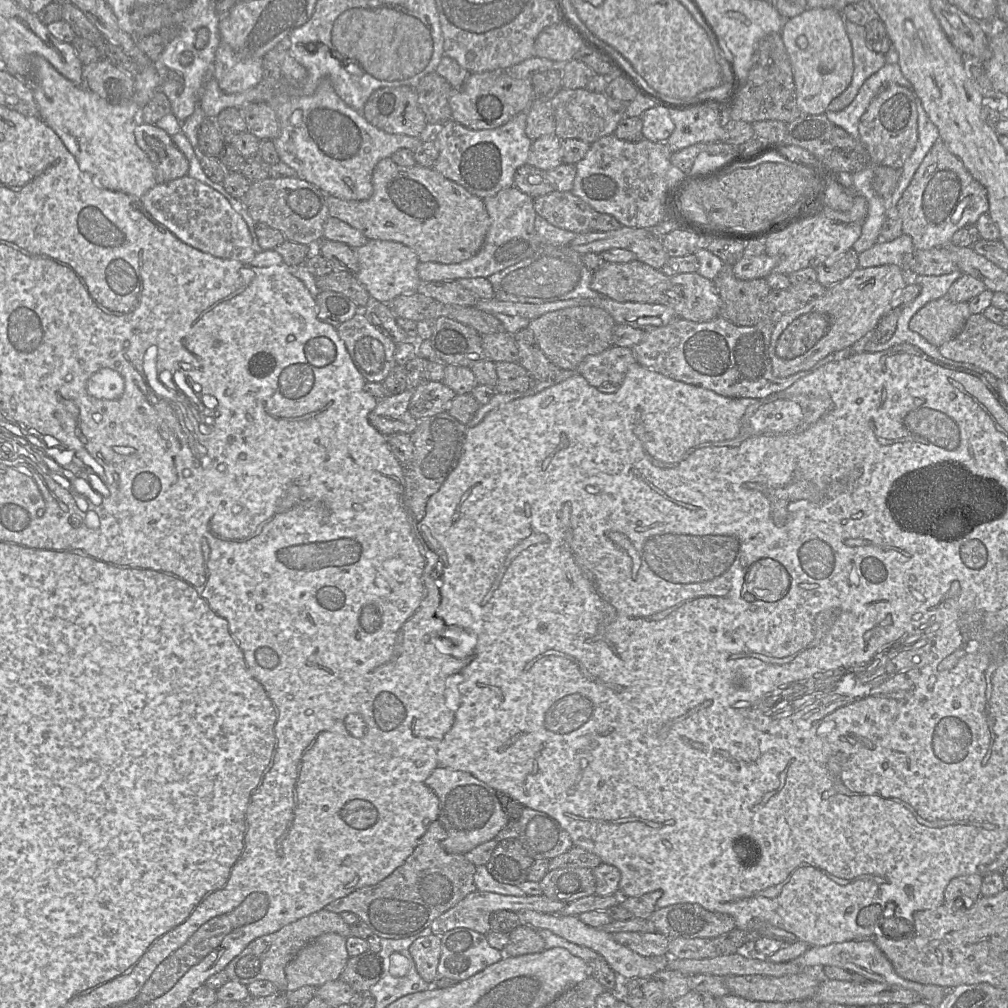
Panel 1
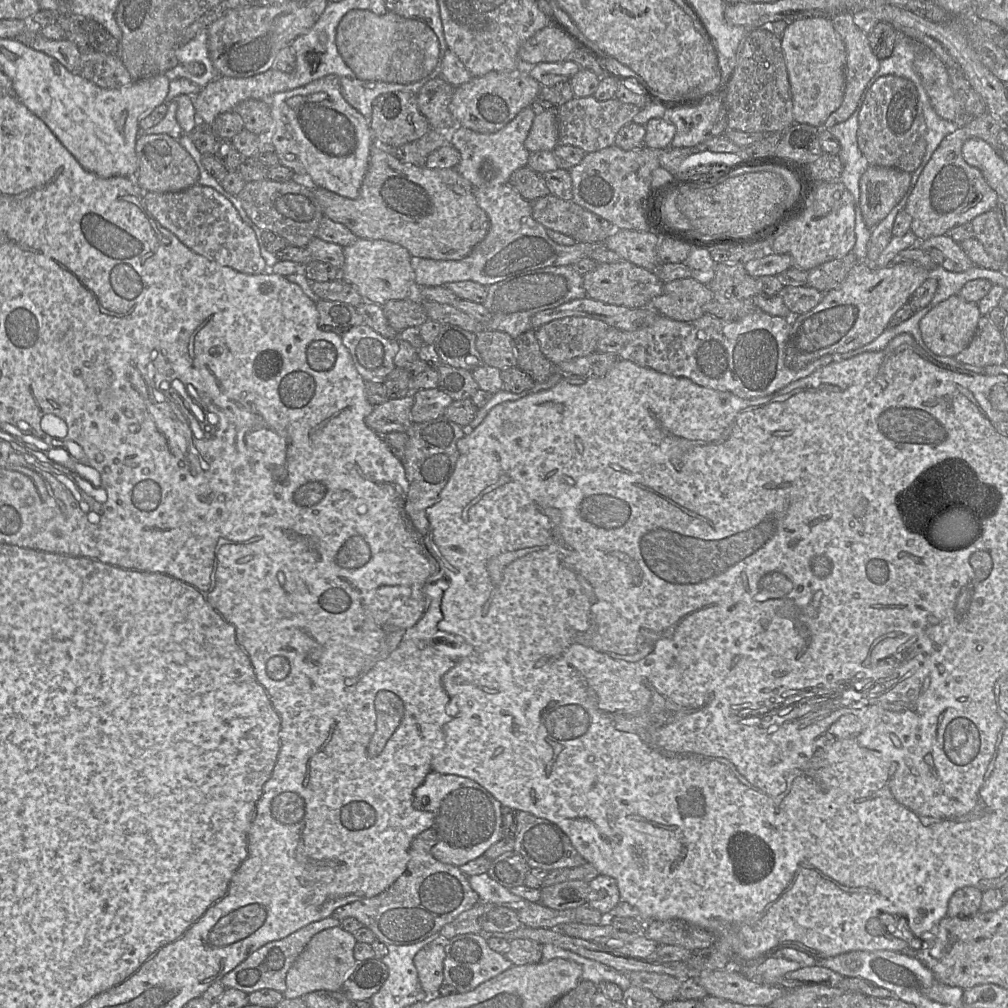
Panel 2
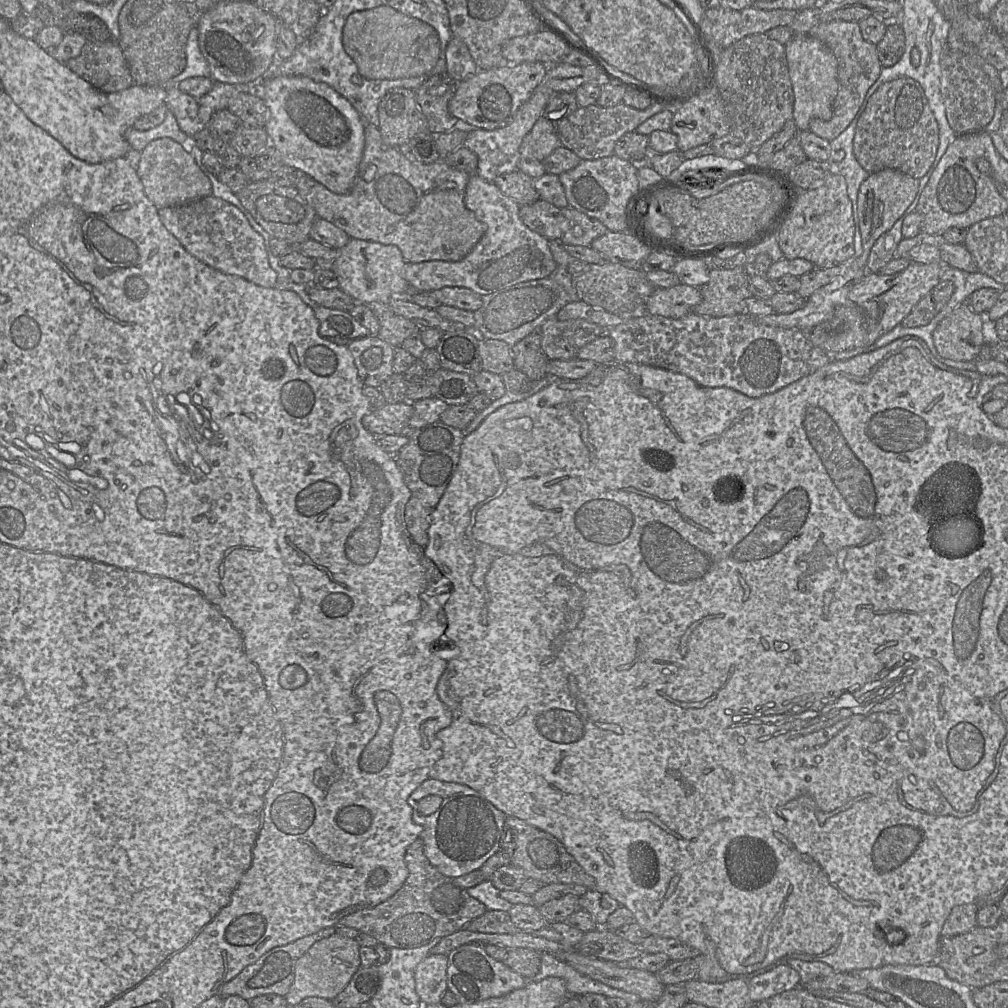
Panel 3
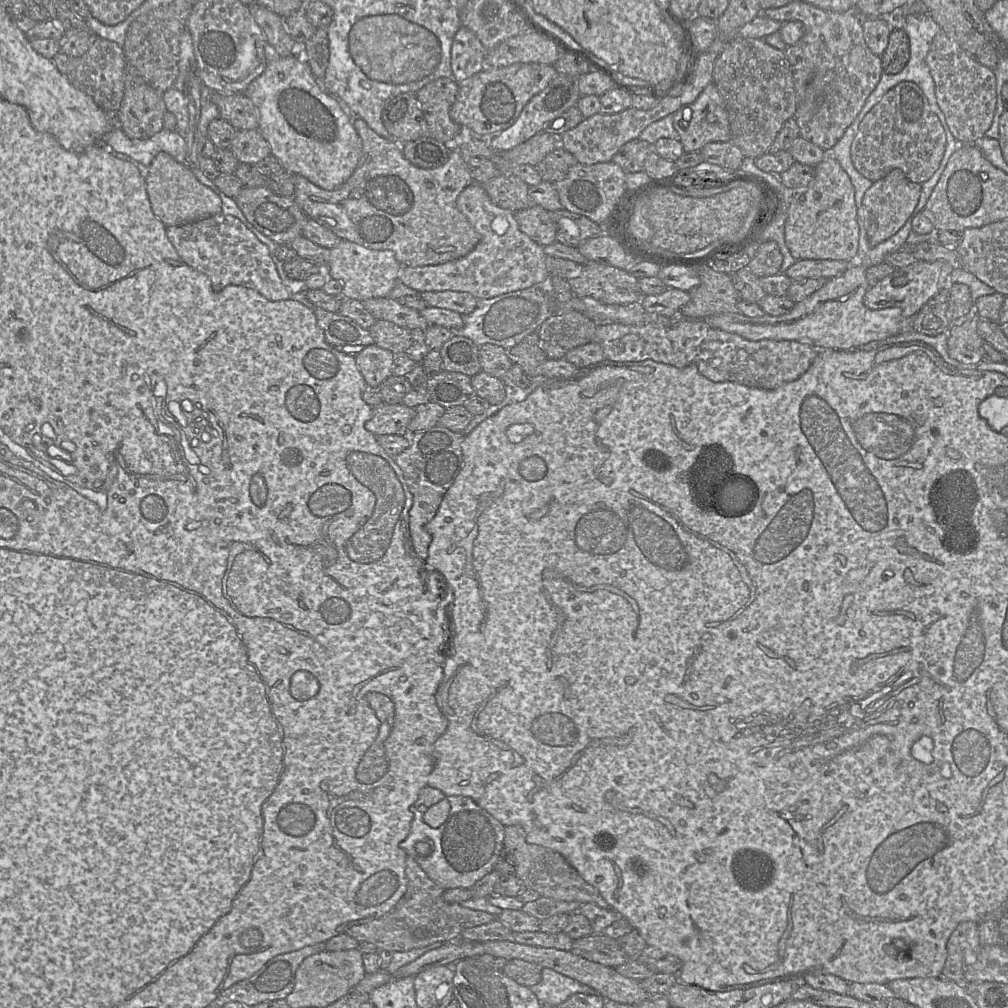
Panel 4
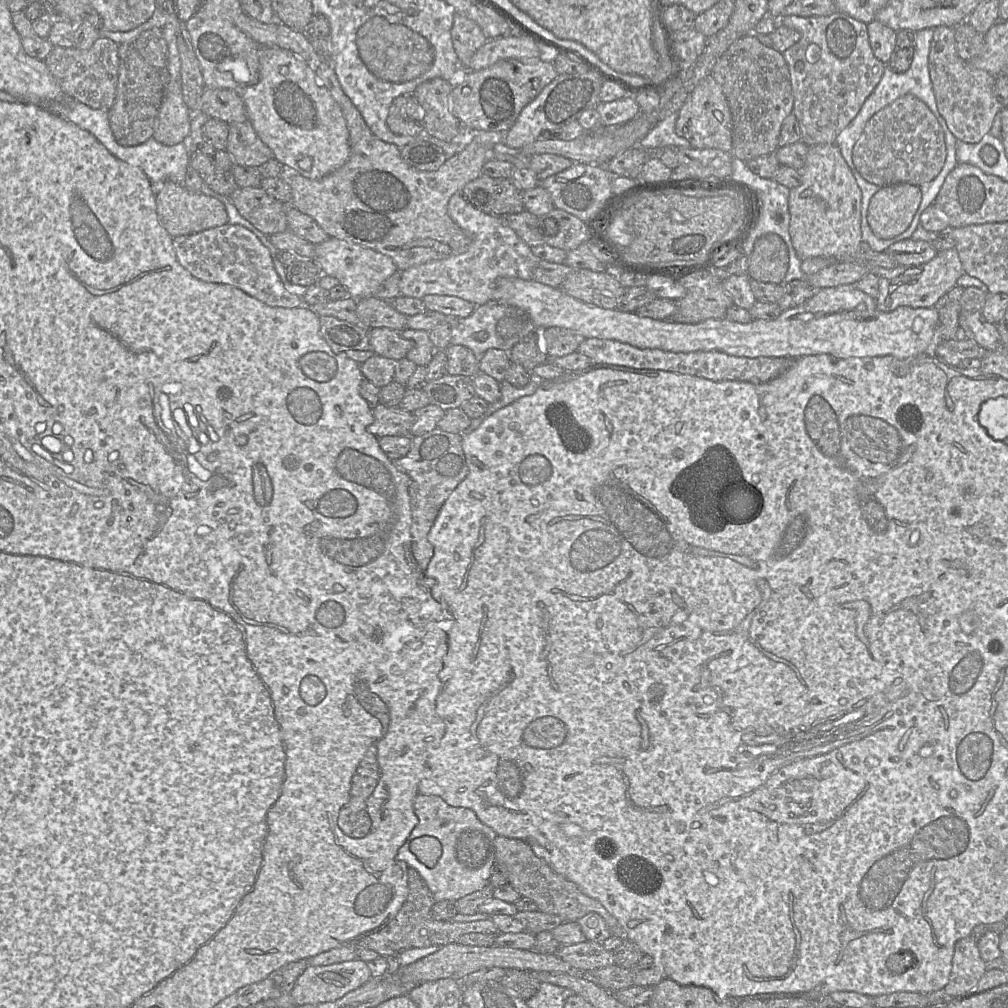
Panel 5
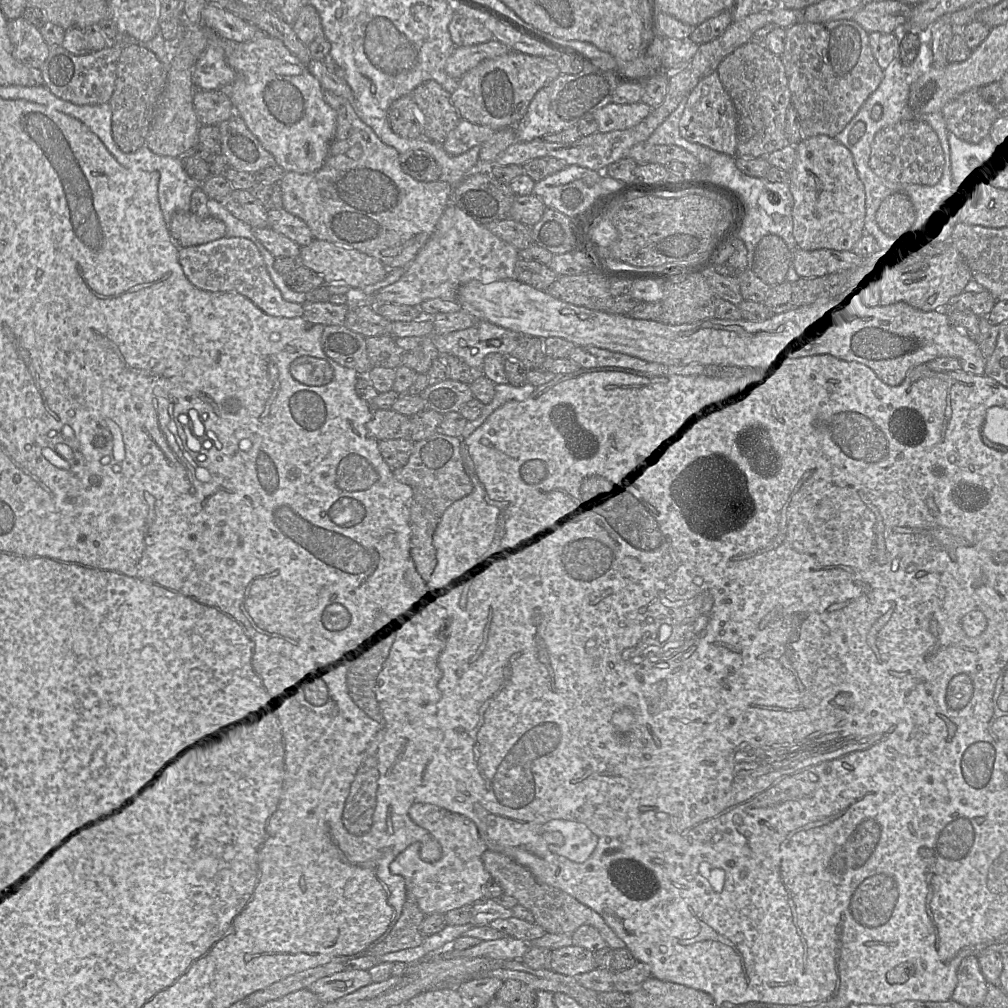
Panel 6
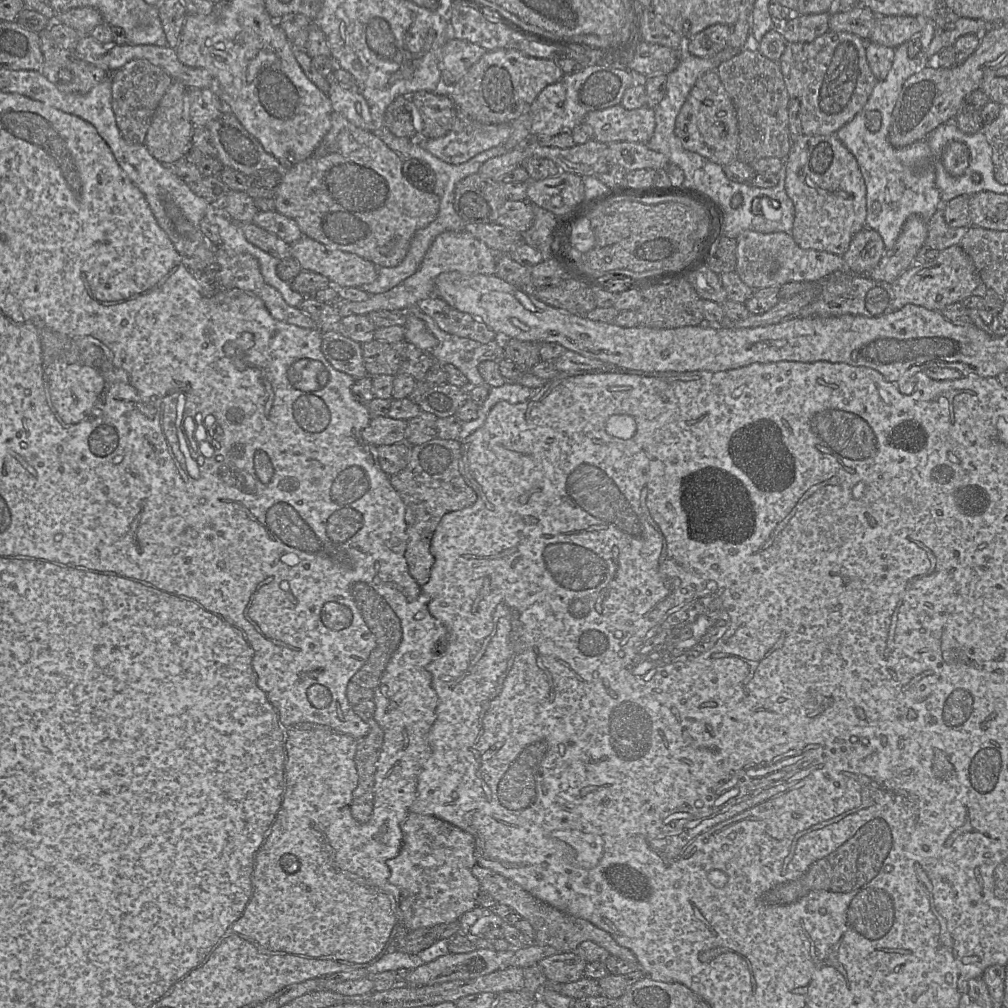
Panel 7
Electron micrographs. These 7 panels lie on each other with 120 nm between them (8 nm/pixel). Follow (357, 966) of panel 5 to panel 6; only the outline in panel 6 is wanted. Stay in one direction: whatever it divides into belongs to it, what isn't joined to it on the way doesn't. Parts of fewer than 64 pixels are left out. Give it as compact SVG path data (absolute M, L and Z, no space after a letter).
M345 969L317 980L309 990L324 1004L334 1002L371 983L373 981L369 971Z

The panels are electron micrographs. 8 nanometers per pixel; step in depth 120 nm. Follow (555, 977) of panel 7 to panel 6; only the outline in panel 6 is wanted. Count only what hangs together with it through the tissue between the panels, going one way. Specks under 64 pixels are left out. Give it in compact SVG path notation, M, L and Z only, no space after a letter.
M580 946L552 950L551 969L557 973L576 976L597 969L594 953Z

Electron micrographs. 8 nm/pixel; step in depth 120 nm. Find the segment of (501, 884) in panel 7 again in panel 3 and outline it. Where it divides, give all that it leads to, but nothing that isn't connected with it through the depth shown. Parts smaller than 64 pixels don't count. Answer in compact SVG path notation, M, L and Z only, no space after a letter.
M506 816L504 827L508 825L514 832L515 840L512 863L521 868L527 878L538 880L544 885L551 883L565 883L583 885L588 889L596 888L595 879L584 871L555 836L529 825L524 820L515 816L512 818Z

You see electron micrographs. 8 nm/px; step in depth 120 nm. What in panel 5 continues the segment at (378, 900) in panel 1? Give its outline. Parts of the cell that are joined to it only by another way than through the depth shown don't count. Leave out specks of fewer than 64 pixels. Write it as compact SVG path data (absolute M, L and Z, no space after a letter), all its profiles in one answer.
M408 867L407 877L409 893L406 901L403 903L397 915L387 925L377 932L372 932L361 938L361 945L366 946L366 949L373 950L380 956L387 957L398 955L402 951L412 948L444 946L457 943L458 938L464 934L484 933L498 935L500 933L490 919L461 922L435 920L432 917L431 911L436 901L427 884L414 868Z

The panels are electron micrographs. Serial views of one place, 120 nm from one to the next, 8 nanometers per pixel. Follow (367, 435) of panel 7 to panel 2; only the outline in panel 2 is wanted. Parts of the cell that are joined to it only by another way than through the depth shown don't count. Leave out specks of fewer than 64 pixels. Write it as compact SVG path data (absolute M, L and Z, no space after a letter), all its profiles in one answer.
M412 392L402 398L389 398L386 402L374 406L373 411L365 417L365 423L381 436L390 432L406 432L412 424L413 403Z

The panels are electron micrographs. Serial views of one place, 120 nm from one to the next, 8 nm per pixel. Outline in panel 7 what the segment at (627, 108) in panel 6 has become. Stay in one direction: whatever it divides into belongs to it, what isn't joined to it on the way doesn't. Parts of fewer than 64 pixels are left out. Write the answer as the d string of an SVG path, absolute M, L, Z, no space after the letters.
M621 105L586 114L583 123L593 130L593 139L602 143L620 141L646 144L655 130L655 111L649 107L627 110Z

